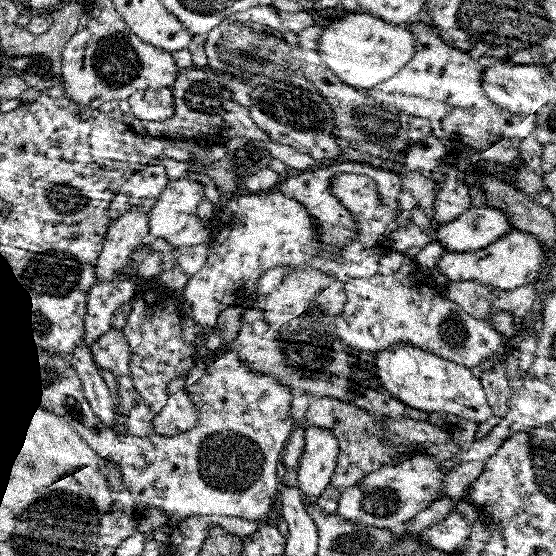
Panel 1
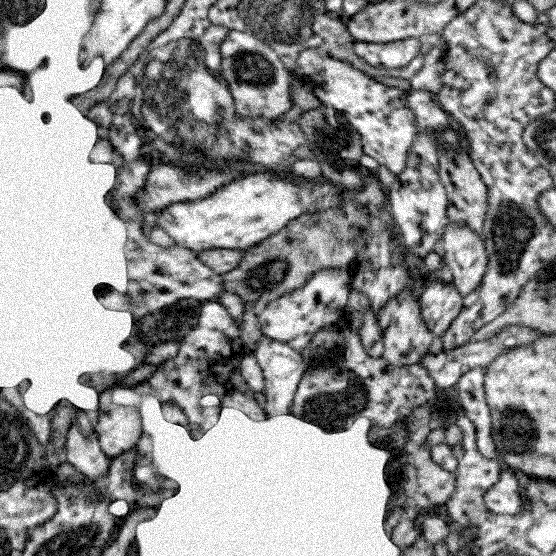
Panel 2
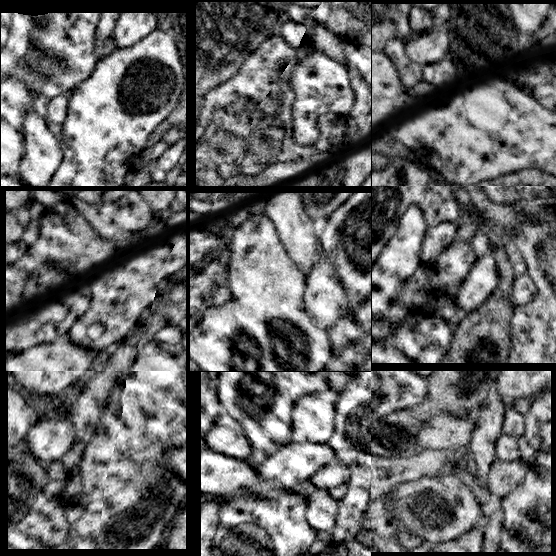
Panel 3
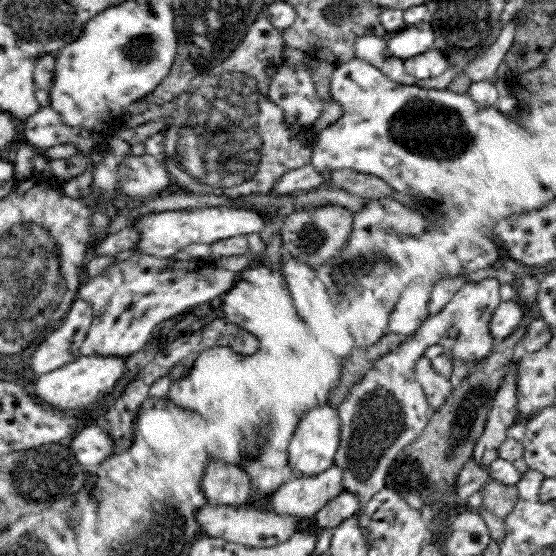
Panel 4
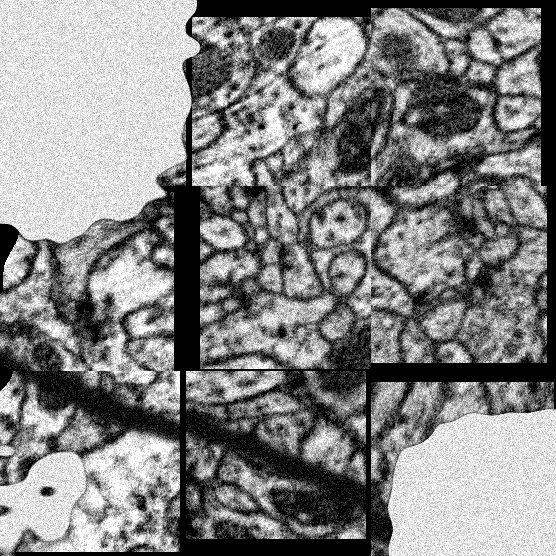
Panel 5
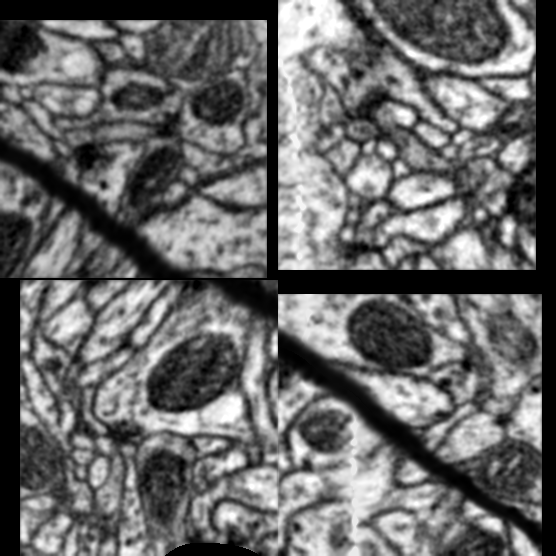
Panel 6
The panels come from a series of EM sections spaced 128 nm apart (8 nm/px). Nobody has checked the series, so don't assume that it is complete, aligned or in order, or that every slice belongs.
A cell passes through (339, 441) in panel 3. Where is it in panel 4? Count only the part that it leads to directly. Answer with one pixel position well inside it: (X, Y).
(386, 412)

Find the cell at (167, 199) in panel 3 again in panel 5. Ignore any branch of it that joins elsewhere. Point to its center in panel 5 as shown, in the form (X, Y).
(270, 114)

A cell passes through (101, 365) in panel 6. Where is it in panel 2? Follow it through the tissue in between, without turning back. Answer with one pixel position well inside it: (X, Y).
(447, 368)

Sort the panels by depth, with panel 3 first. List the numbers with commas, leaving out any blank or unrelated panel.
3, 4, 2, 6, 1, 5

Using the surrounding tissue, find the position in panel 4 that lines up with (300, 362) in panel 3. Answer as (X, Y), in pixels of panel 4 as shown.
(323, 381)

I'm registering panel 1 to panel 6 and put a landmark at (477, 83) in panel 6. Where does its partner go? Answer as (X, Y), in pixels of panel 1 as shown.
(547, 77)

